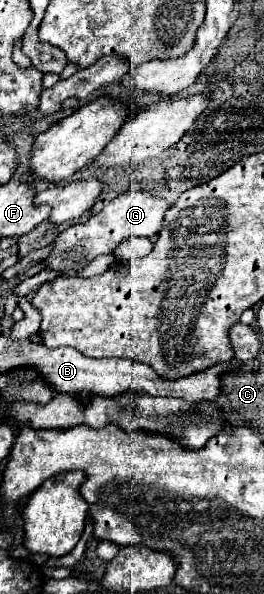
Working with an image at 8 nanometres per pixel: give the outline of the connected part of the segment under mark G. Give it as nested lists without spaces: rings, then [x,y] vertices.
[[[124,192],[118,198],[114,198],[110,204],[106,204],[98,214],[94,214],[84,224],[72,224],[68,230],[64,230],[56,238],[54,252],[46,258],[48,266],[52,270],[64,272],[64,276],[78,276],[78,272],[84,270],[86,264],[90,264],[96,256],[112,254],[112,250],[128,236],[156,236],[164,226],[164,214],[170,210],[170,204],[166,200],[154,198],[146,192]]]

